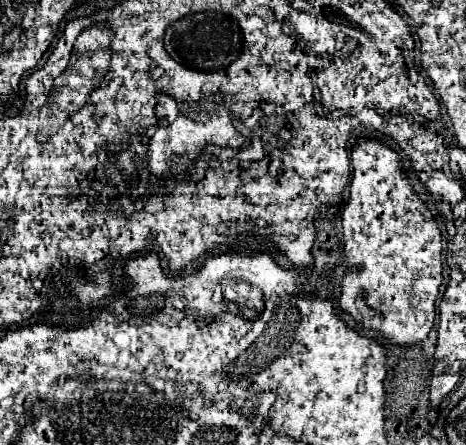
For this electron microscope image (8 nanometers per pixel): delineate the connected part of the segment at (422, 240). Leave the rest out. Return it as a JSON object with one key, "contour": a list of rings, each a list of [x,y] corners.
{"contour":[[[370,140],[370,142],[358,142],[358,146],[352,150],[352,188],[350,188],[350,202],[346,206],[346,212],[342,216],[342,228],[344,228],[344,258],[346,258],[346,272],[340,280],[340,286],[342,286],[342,294],[338,298],[338,306],[340,310],[344,310],[348,316],[354,318],[354,322],[364,328],[364,330],[376,330],[380,332],[382,338],[402,346],[402,344],[410,344],[410,342],[422,342],[426,340],[428,332],[432,330],[432,324],[434,324],[434,302],[436,302],[436,296],[438,296],[438,286],[442,282],[442,260],[440,260],[440,250],[442,250],[442,236],[440,236],[440,230],[438,226],[434,224],[432,220],[432,214],[430,210],[424,206],[424,202],[414,194],[414,190],[410,188],[408,180],[404,178],[404,174],[400,172],[400,160],[398,160],[398,154],[390,148],[386,148],[384,144],[380,144],[378,140]]]}

